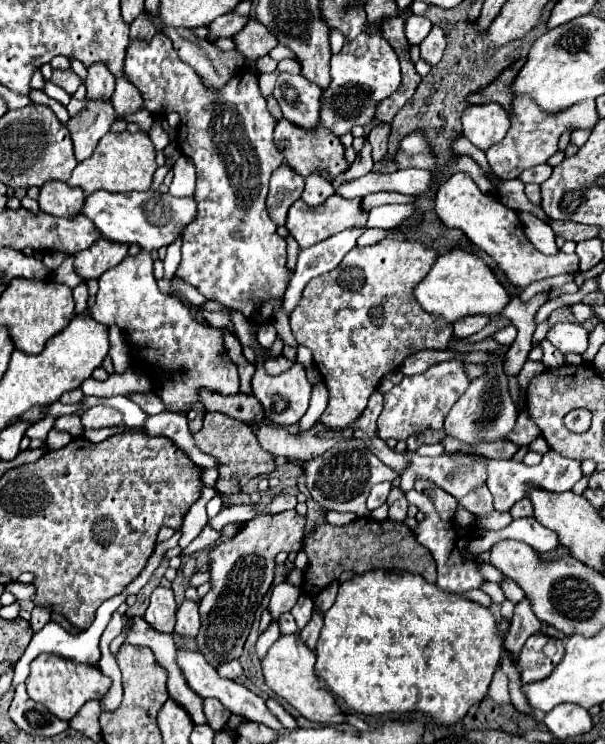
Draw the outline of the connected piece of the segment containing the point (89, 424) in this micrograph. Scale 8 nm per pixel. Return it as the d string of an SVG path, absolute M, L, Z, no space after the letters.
M94 406L82 414L84 428L110 428L122 424L122 414L110 406Z

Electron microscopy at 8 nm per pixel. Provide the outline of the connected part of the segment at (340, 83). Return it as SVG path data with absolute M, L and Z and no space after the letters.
M368 24L356 40L346 42L342 52L332 56L330 68L332 84L328 92L322 94L320 124L332 130L336 136L350 132L354 124L368 124L374 118L376 104L380 104L380 100L388 98L400 86L400 62L396 60L392 46L380 36L380 32L376 32L376 28L368 30Z

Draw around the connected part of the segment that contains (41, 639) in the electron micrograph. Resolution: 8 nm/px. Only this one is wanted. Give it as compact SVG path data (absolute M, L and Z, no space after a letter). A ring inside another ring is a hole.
M118 594L118 596L108 598L108 600L96 610L96 620L92 622L92 626L90 626L88 630L82 630L82 632L78 632L77 634L67 632L62 626L58 626L56 622L48 622L40 632L36 632L36 634L32 636L26 652L24 652L22 658L16 662L14 686L24 683L27 680L32 660L34 660L38 654L42 654L42 652L46 652L46 654L58 654L58 656L62 656L62 658L66 658L66 660L74 660L74 662L80 662L80 664L90 664L90 666L94 664L94 666L98 666L98 662L100 662L100 648L98 648L100 636L102 636L108 620L110 620L110 616L118 610L118 606L120 606L122 602L126 602L126 594Z

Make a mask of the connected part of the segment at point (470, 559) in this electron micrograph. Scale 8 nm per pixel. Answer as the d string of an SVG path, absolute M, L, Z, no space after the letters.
M410 490L408 494L408 502L410 504L416 504L420 512L424 512L424 520L418 524L416 528L416 540L426 546L434 560L436 560L436 566L438 566L438 580L436 584L442 588L442 590L448 590L448 592L456 592L456 594L464 594L472 588L480 588L486 580L482 578L480 574L480 566L490 562L488 556L490 556L490 550L488 552L482 552L482 554L474 554L470 552L470 538L472 538L472 532L470 528L466 526L460 526L458 522L454 520L442 520L434 508L434 504L430 502L430 498L426 494L420 494L420 492L414 492Z

